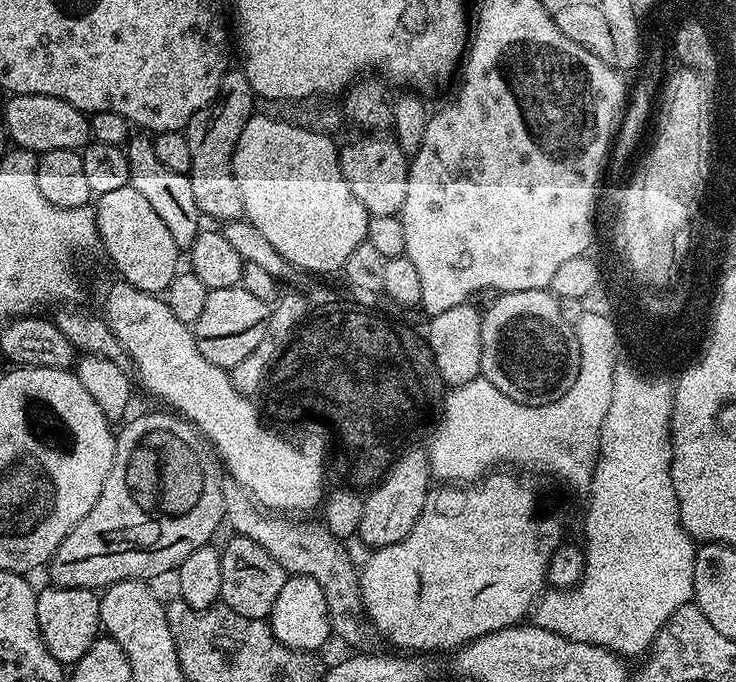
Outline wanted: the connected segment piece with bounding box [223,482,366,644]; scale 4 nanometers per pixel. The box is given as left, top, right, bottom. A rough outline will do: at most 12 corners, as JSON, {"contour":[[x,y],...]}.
{"contour":[[235,482],[227,527],[326,594],[333,633],[362,643],[360,573],[323,523],[261,510]]}

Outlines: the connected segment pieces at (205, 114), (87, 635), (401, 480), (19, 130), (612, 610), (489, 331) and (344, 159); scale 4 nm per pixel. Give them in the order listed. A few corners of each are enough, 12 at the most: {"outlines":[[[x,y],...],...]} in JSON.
{"outlines":[[[243,70],[220,92],[186,135],[194,202],[205,217],[243,220],[232,155],[254,115]],[[41,587],[40,633],[74,666],[101,635],[91,588]],[[427,451],[399,456],[363,497],[358,540],[402,542],[433,475]],[[13,95],[4,124],[16,148],[39,154],[93,143],[70,102]],[[617,363],[584,577],[534,623],[639,657],[692,600],[673,385]],[[551,291],[495,297],[479,375],[546,406],[578,378],[573,325]],[[356,134],[340,169],[369,216],[399,216],[410,157]]]}

